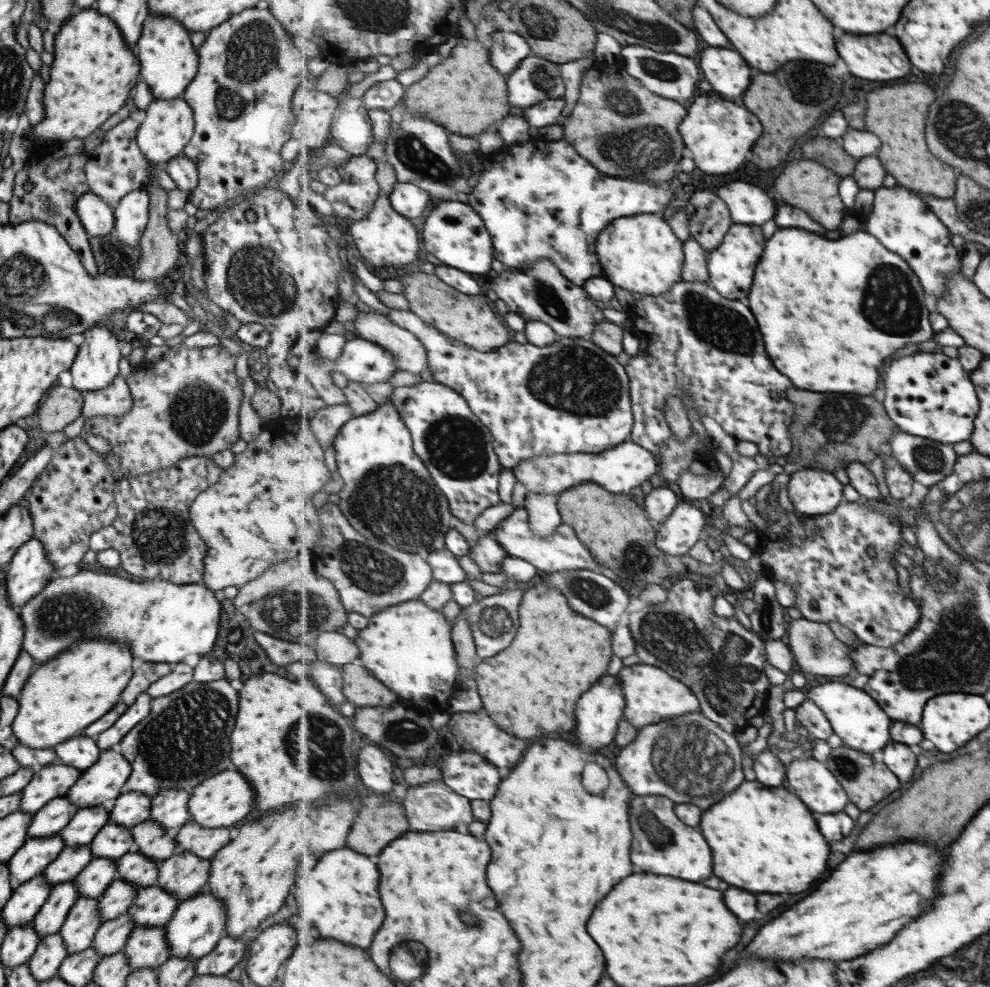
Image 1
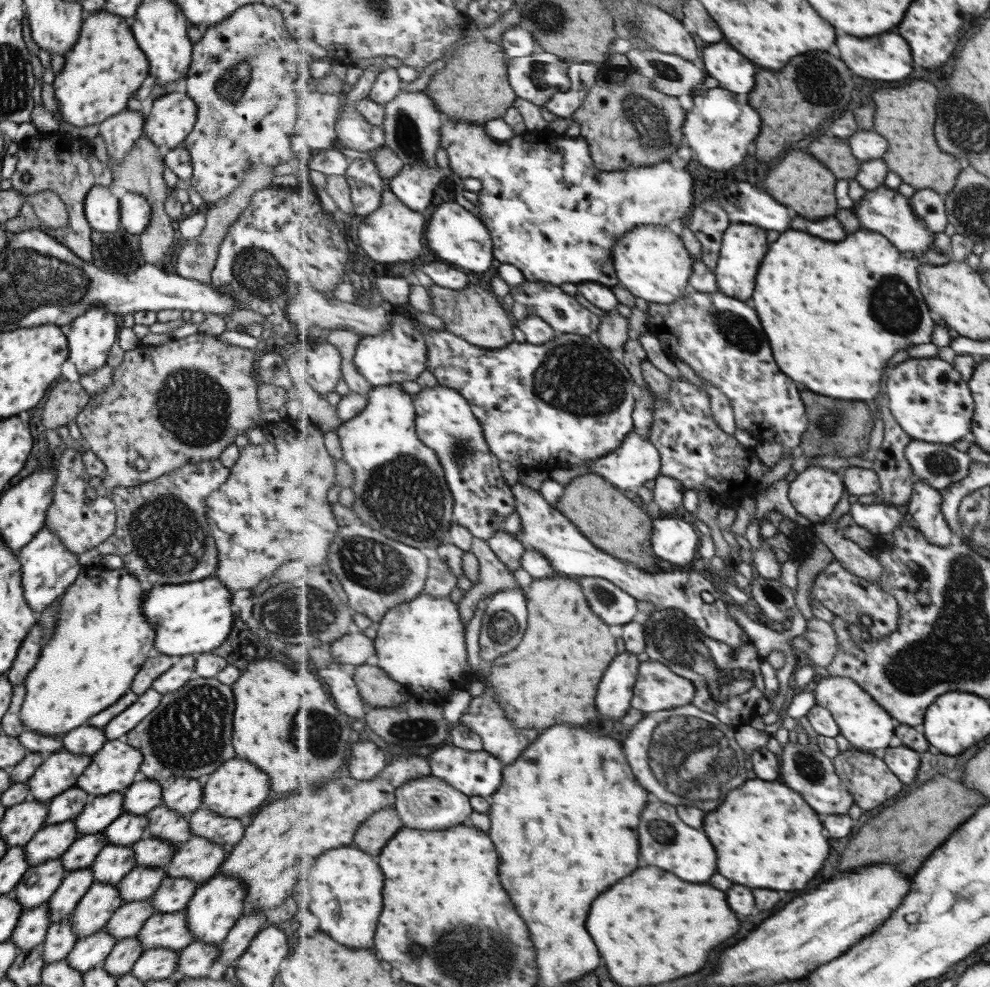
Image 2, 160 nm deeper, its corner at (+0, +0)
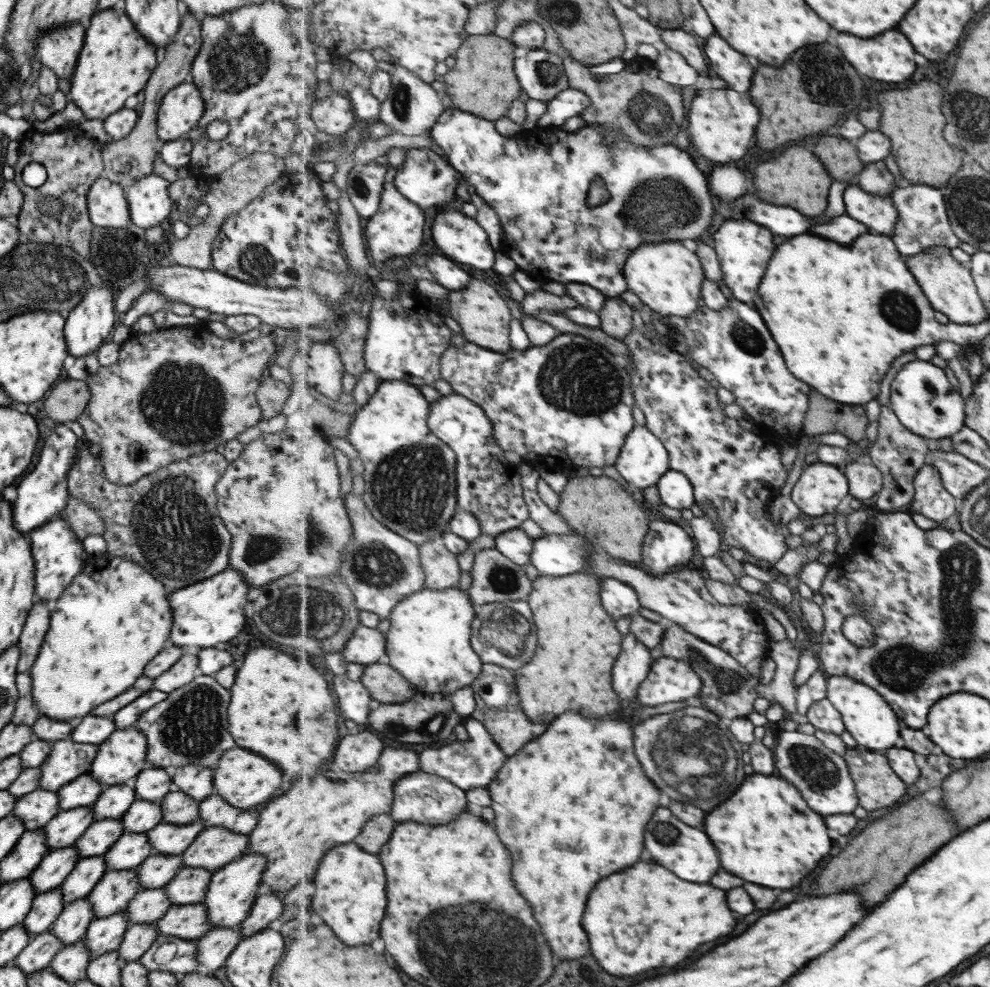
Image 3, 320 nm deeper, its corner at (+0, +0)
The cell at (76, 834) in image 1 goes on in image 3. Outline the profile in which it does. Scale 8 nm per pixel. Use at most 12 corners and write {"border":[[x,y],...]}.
{"border":[[124,784],[104,787],[94,821],[119,819],[135,799]]}

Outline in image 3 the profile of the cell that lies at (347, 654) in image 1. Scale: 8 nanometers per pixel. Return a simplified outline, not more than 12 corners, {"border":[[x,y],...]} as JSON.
{"border":[[361,625],[342,653],[365,666],[387,658],[387,634]]}

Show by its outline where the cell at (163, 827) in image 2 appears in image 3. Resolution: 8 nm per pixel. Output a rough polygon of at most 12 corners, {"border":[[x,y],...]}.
{"border":[[172,788],[159,803],[163,823],[198,818],[198,802]]}

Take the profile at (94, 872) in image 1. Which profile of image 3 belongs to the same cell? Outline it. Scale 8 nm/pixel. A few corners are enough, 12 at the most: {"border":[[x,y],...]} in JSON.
{"border":[[122,833],[103,856],[108,871],[137,868],[153,850],[147,833]]}

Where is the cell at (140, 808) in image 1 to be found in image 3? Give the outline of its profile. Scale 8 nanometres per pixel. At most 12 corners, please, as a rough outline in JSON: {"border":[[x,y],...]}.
{"border":[[163,768],[135,777],[137,799],[159,803],[172,789]]}

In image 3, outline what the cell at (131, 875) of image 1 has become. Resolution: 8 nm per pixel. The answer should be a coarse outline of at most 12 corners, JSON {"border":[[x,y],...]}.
{"border":[[161,822],[146,832],[153,854],[181,855],[203,828]]}

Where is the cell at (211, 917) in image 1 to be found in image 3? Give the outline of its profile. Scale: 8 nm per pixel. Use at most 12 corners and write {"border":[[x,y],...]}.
{"border":[[263,855],[212,873],[203,903],[210,926],[239,926],[257,895]]}

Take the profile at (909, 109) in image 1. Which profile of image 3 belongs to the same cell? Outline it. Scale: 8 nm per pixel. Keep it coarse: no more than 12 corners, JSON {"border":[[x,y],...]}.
{"border":[[923,80],[879,96],[913,185],[945,188],[963,150],[943,136],[943,86]]}

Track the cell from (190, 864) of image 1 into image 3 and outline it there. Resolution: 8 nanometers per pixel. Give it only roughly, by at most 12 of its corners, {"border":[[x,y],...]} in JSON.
{"border":[[208,826],[182,852],[183,867],[215,872],[248,848],[248,835]]}

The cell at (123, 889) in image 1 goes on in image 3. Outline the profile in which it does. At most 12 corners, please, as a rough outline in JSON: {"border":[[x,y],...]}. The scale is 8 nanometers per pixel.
{"border":[[150,854],[137,866],[141,889],[161,888],[181,855]]}

